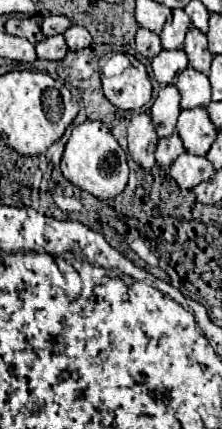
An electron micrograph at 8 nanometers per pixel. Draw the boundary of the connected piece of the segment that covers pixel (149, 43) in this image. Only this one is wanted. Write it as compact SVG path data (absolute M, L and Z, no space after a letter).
M140 27L136 33L136 53L140 53L142 57L152 59L154 55L158 55L162 51L162 43L160 37L156 33L150 33L150 29Z

